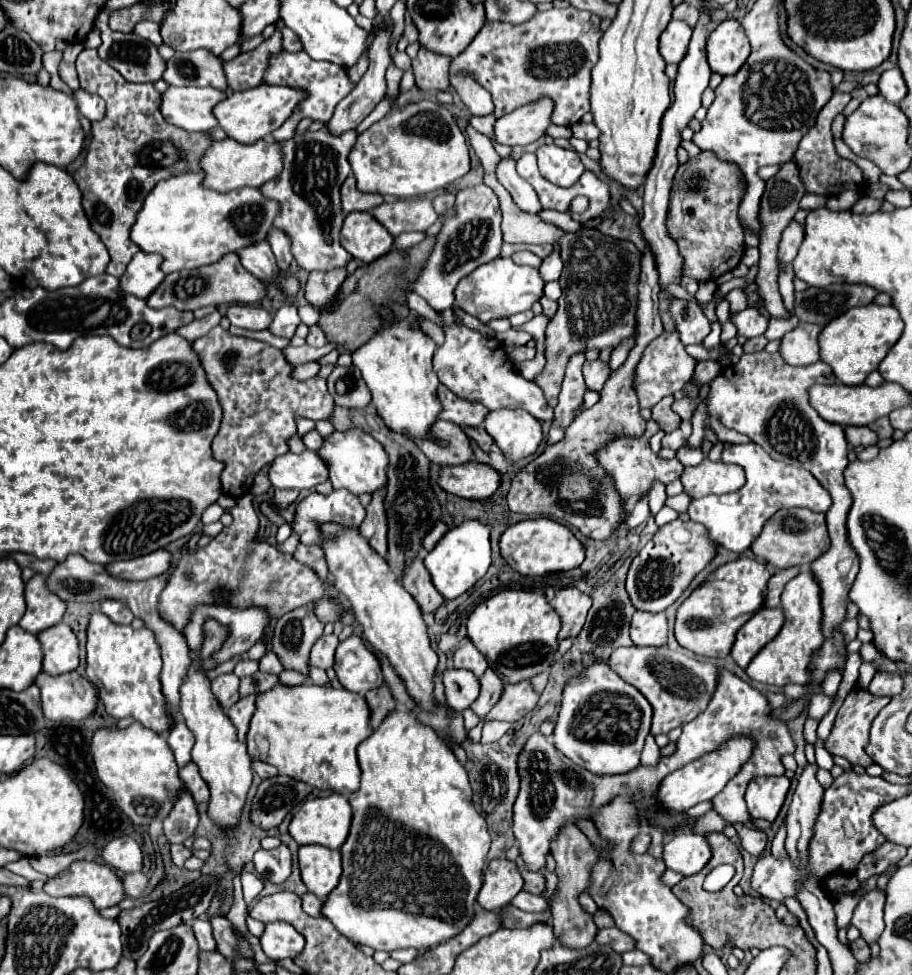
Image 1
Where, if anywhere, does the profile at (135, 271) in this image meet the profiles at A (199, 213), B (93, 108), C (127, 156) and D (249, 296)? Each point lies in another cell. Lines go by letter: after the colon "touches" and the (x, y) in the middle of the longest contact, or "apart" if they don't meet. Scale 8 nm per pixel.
A: touches (158, 255)
B: apart
C: touches (129, 262)
D: touches (157, 287)

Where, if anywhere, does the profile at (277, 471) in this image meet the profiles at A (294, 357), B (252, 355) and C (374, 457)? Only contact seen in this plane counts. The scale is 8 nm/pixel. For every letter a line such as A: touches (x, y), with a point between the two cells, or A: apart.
A: apart
B: touches (278, 456)
C: touches (324, 463)

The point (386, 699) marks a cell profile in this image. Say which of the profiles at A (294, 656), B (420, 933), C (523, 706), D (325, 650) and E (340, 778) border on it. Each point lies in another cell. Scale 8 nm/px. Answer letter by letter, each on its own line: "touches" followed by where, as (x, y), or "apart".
A: apart
B: touches (384, 718)
C: apart
D: apart
E: touches (369, 711)

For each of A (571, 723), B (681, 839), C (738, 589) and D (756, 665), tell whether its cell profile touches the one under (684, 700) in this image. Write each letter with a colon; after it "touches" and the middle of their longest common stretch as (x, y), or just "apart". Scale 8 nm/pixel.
A: touches (637, 690)
B: apart
C: touches (694, 655)
D: apart

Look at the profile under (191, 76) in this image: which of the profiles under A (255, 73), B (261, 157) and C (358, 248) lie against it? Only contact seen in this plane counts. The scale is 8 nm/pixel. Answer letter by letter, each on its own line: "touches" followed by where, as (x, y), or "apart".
A: touches (224, 75)
B: apart
C: apart

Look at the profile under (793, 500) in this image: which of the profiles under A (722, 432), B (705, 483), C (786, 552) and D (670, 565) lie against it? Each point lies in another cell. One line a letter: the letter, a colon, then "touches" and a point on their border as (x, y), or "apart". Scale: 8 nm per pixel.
A: touches (739, 443)
B: touches (728, 492)
C: touches (781, 509)
D: touches (706, 529)

